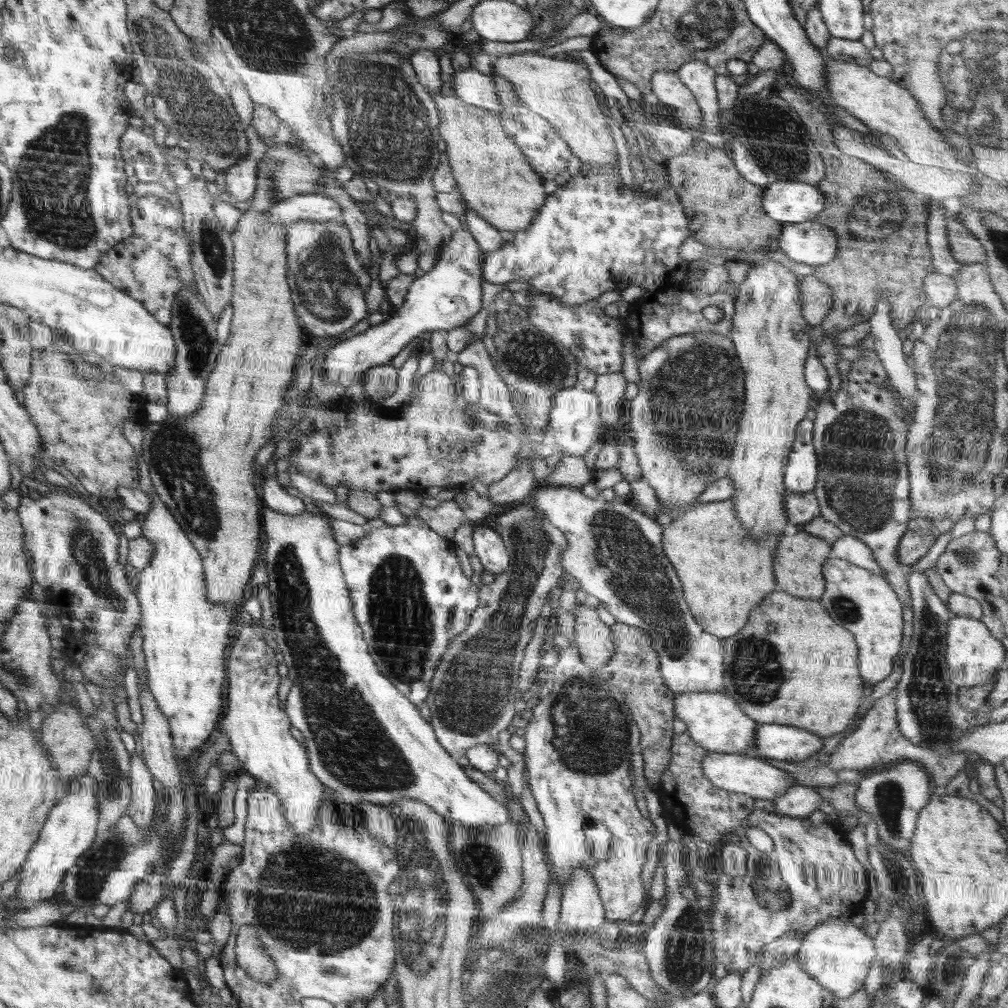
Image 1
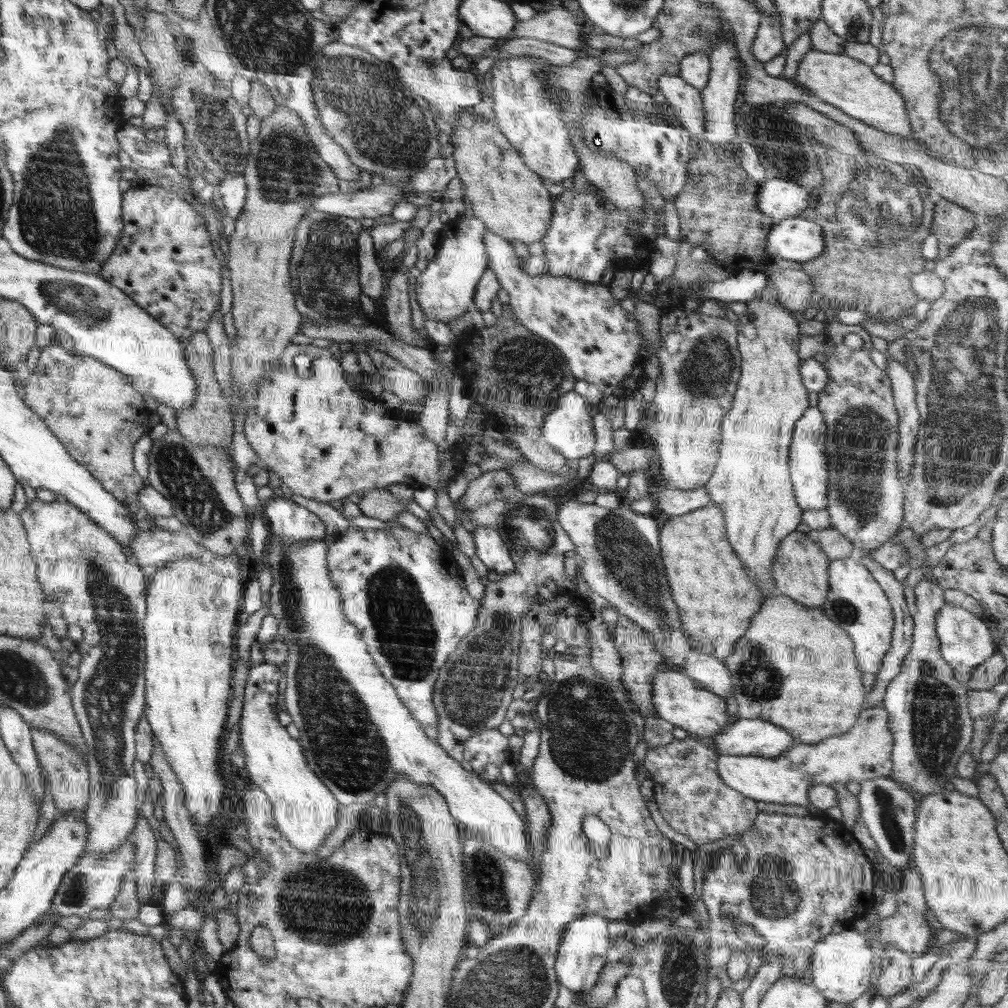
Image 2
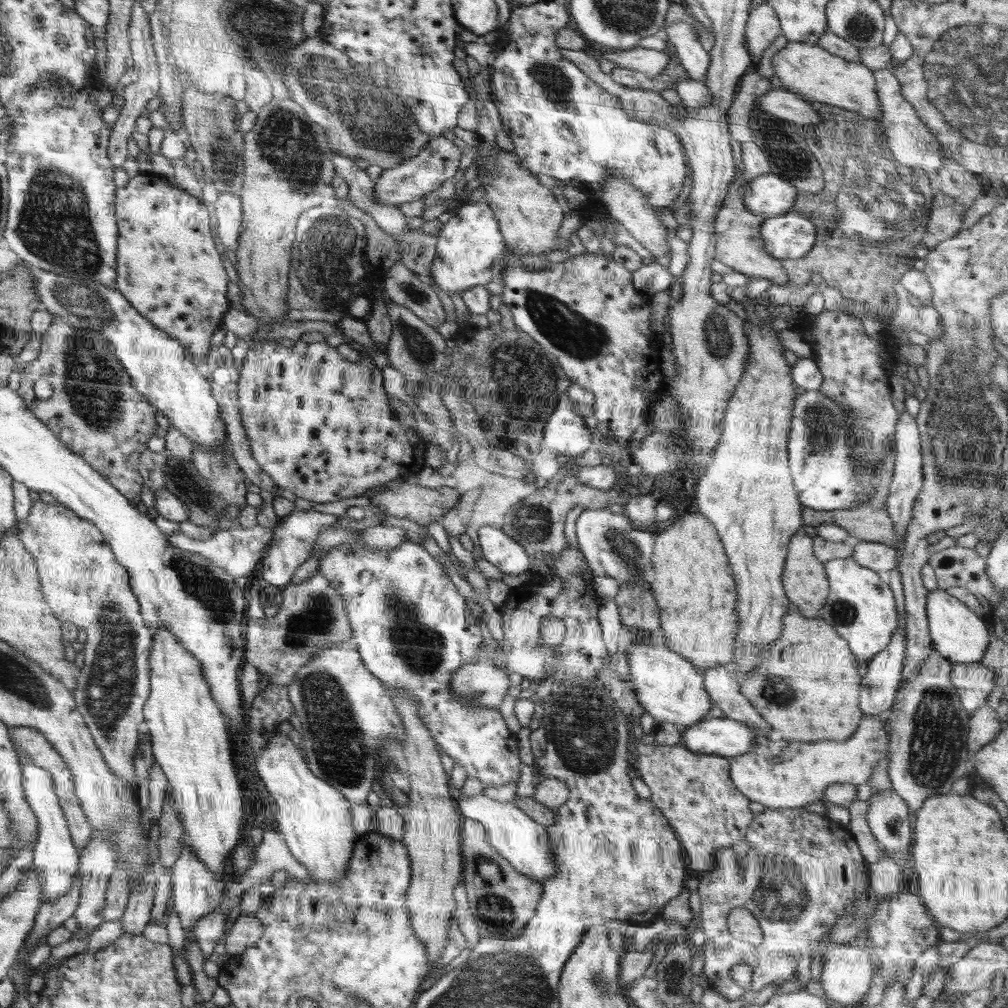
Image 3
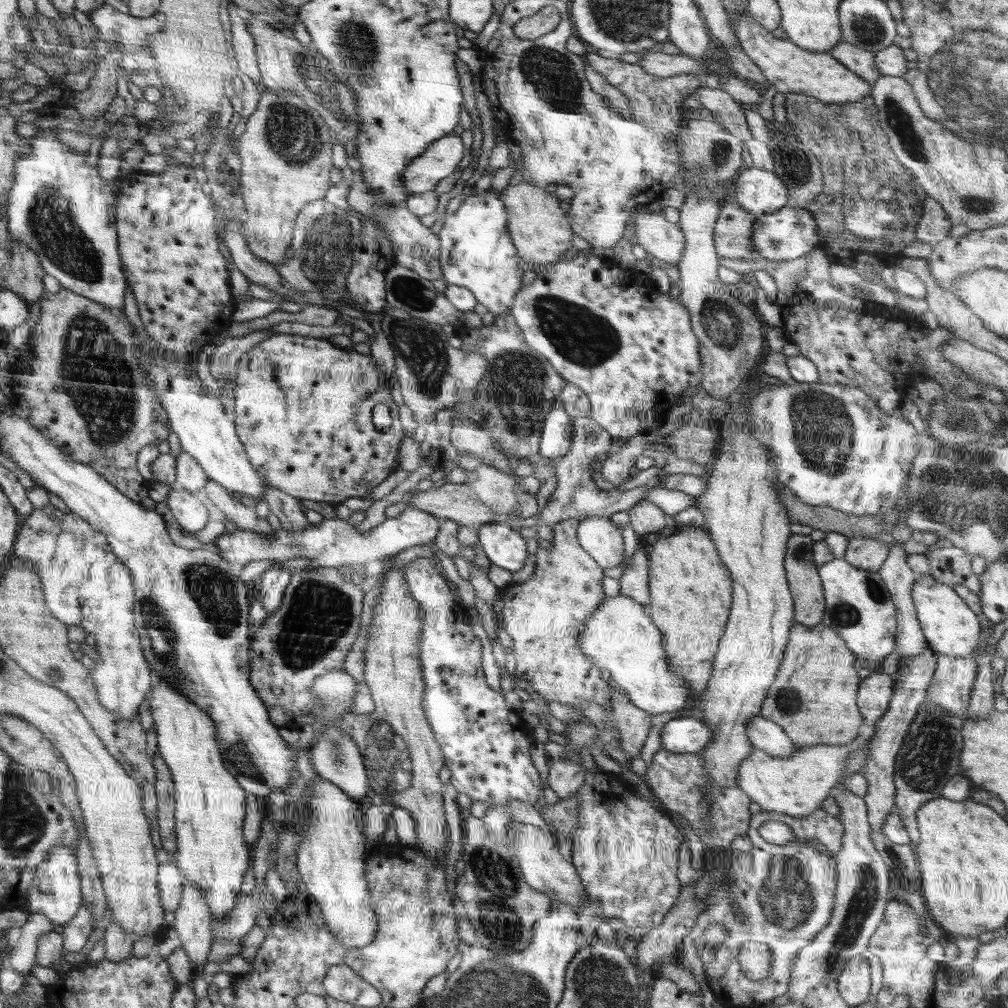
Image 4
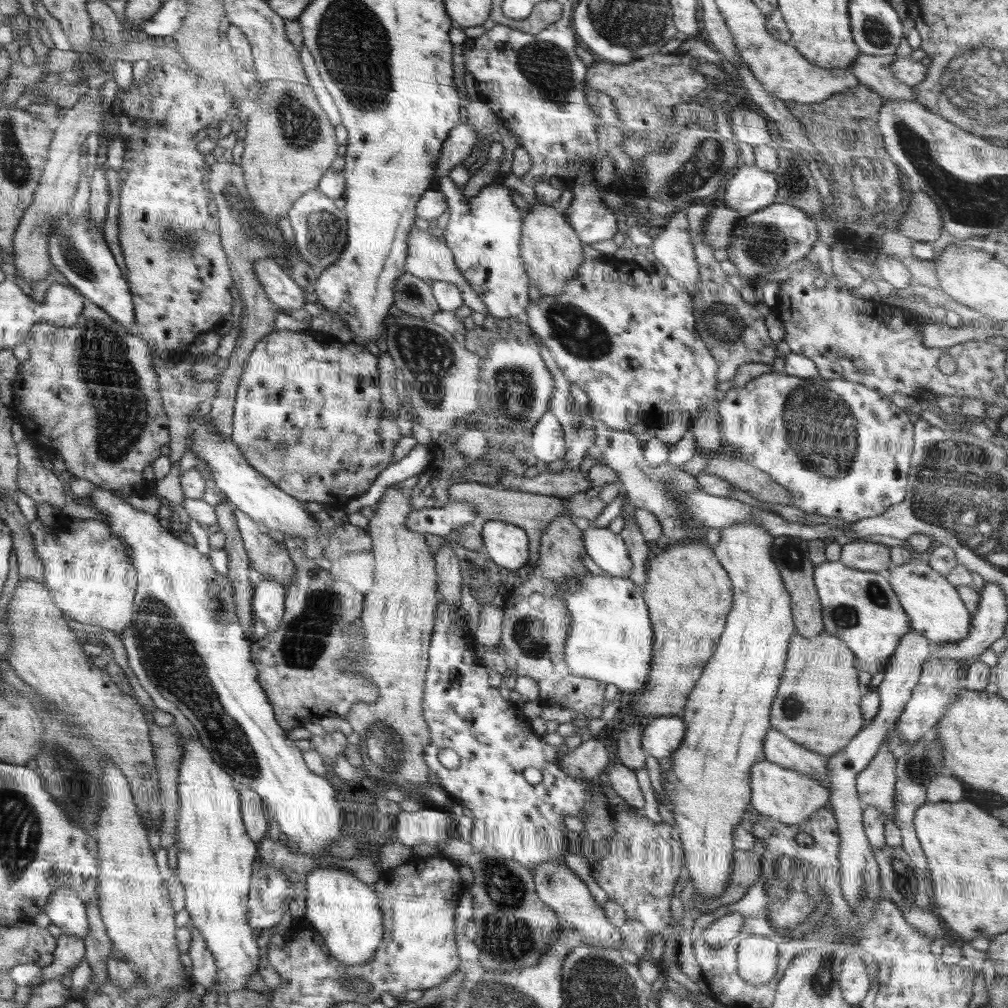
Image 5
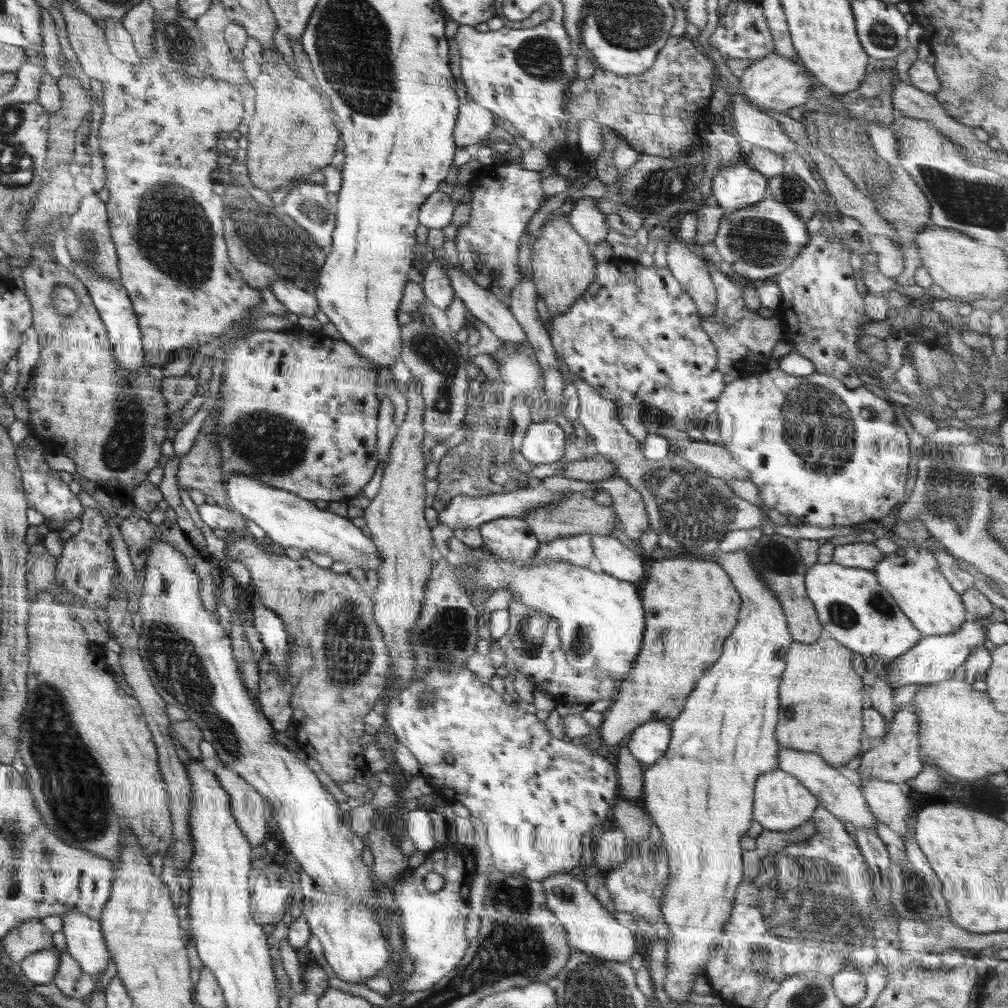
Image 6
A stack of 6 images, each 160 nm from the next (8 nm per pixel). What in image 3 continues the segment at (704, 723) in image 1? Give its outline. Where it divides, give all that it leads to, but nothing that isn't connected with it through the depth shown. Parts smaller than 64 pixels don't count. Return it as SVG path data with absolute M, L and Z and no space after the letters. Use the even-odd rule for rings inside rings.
M629 635L629 645L627 650L627 658L630 669L629 683L633 684L633 690L638 702L642 705L642 708L653 716L655 720L660 722L672 722L676 724L682 724L684 727L692 726L702 719L706 718L706 714L710 712L710 708L713 706L713 702L708 696L706 690L704 690L703 674L696 668L691 661L686 660L683 656L680 656L677 652L670 649L662 648L658 642L656 642L657 635L652 637L634 637Z

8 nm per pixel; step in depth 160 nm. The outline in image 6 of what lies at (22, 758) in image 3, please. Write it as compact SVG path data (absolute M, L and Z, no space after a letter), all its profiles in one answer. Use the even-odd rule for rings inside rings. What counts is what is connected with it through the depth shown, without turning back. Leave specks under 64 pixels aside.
M72 909L62 916L61 932L66 936L65 948L80 965L84 974L102 976L111 957L101 929L101 923Z

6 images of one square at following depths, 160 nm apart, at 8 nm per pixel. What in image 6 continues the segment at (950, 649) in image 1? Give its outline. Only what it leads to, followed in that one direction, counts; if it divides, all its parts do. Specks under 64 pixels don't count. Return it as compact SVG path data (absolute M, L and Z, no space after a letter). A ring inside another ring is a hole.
M921 546L899 548L884 556L873 569L874 576L896 601L898 608L922 633L922 639L935 635L956 633L969 619L961 594L956 592L938 567L933 552Z

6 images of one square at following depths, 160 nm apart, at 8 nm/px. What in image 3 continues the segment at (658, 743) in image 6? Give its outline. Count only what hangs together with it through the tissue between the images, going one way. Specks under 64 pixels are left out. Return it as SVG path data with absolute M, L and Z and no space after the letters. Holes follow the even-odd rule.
M720 717L684 727L680 744L695 753L729 758L752 750L757 745L757 736L743 722Z

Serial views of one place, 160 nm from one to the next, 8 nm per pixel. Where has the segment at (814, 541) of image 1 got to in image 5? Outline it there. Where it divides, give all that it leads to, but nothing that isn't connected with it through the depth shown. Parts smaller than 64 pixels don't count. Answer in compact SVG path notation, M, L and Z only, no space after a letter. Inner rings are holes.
M780 536L772 541L770 556L791 598L795 632L805 638L814 638L824 632L824 626L821 602L813 579L815 565L810 562L808 549L809 544L806 540L796 536Z

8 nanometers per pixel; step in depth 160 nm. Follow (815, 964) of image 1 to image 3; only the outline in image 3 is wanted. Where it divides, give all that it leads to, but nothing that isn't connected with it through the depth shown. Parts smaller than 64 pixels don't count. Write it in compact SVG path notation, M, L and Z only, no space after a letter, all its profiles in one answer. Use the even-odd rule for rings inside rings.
M856 942L835 944L830 947L829 951L825 952L824 970L822 970L822 976L820 976L819 980L826 997L842 1006L860 1004L864 996L869 992L873 978L871 957L869 953L857 946Z

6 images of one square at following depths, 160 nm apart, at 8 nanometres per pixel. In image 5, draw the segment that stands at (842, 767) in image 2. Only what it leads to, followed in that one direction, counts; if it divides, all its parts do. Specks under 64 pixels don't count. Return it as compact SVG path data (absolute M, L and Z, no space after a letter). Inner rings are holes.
M769 760L755 762L750 770L751 804L760 815L769 816L784 824L804 822L828 800L828 788L812 776L782 768Z

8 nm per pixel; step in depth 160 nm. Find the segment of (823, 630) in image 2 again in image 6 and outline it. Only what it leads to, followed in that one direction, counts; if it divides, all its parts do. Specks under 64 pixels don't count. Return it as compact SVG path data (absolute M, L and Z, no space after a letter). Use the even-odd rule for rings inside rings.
M827 635L823 636L818 642L814 644L800 644L793 642L789 646L787 655L785 656L786 670L784 670L784 676L782 676L782 682L780 682L780 712L778 712L778 728L776 728L776 740L778 742L786 742L782 746L786 748L796 748L796 750L804 750L804 752L816 752L827 763L830 763L833 767L846 765L850 759L854 759L860 750L860 741L862 740L863 729L863 710L862 708L862 695L863 682L862 678L852 668L852 653L849 648L838 643L836 640L830 639Z

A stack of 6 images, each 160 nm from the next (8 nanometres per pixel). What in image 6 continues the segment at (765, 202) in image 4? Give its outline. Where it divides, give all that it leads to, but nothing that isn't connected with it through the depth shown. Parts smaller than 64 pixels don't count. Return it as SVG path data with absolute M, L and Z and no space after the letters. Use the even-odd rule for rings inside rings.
M747 162L719 169L713 180L712 196L726 213L756 204L768 196L768 177L752 169Z

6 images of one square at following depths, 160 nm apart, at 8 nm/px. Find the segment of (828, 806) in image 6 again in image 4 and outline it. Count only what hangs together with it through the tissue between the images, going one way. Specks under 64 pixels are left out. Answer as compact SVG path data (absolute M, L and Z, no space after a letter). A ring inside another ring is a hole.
M762 715L753 716L747 722L746 730L753 748L759 748L770 756L787 757L798 748L778 724Z

